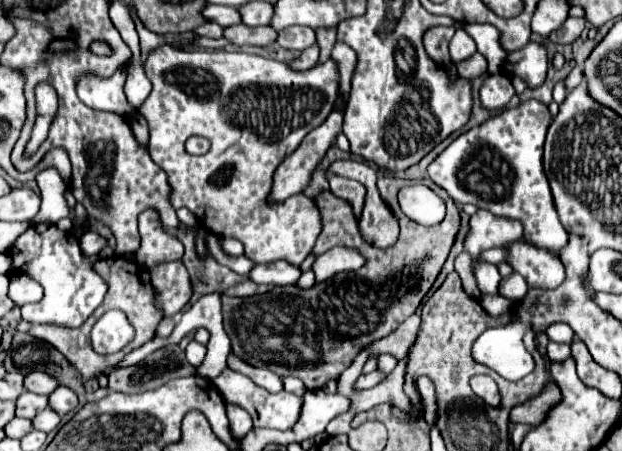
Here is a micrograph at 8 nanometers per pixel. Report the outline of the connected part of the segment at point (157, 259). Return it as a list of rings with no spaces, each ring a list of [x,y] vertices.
[[[145,211],[139,215],[139,233],[141,233],[141,247],[135,253],[135,261],[143,267],[179,261],[183,257],[183,245],[175,235],[169,235],[155,211]]]

